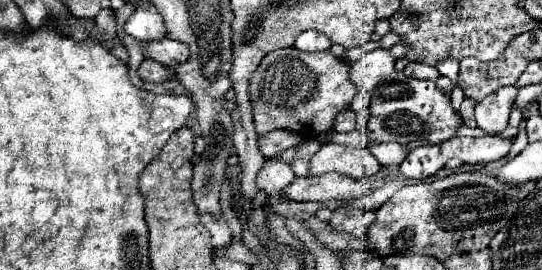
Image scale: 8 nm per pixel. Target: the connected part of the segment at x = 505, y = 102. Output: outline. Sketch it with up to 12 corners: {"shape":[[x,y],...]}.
{"shape":[[501,86],[475,104],[487,134],[507,128],[517,86]]}

